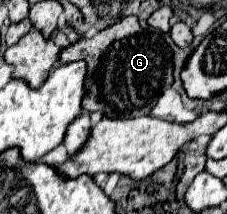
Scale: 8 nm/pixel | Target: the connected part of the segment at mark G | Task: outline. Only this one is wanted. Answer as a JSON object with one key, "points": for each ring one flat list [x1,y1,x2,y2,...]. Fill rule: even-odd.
{"points":[[123,17,117,23,113,23,111,27,99,31,95,37,91,39,79,39,77,43,69,45,67,49,61,51,59,61,61,63,71,63,77,59,85,59,89,65,89,75,87,75,87,89,91,89,91,93,87,95,87,101,83,101,83,109,85,111,101,111,105,117,139,117,139,115,147,115,153,105,155,99,173,85,173,51,171,47,165,43,163,35,159,31,145,31,139,25,137,17]]}

